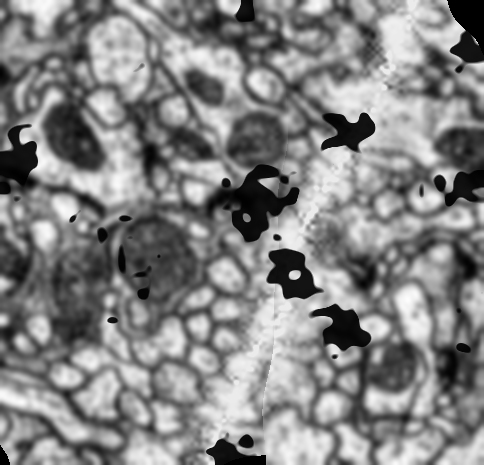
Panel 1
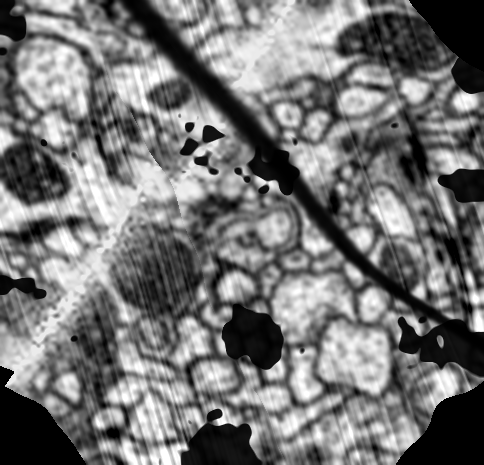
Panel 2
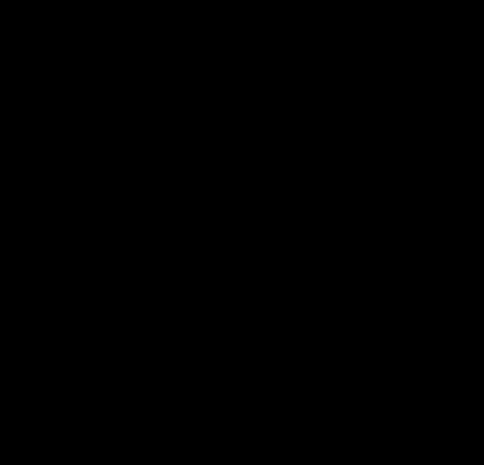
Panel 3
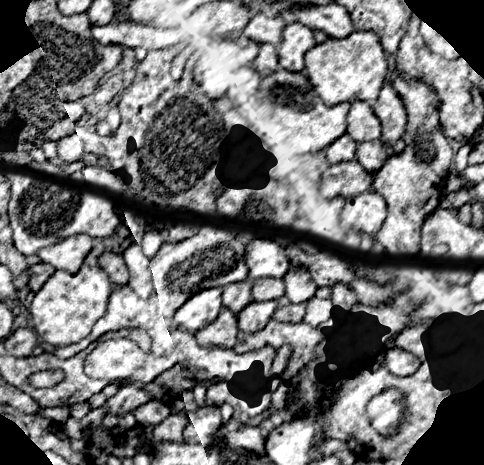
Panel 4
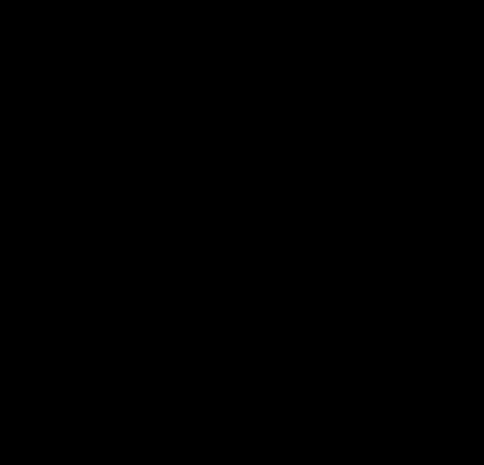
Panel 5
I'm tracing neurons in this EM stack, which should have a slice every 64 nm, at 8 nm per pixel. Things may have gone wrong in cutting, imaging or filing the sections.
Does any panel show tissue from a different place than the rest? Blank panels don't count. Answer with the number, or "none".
none

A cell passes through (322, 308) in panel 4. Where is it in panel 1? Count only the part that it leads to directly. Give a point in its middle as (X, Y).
(370, 180)

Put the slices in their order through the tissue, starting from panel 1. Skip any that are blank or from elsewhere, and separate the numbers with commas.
1, 2, 4

